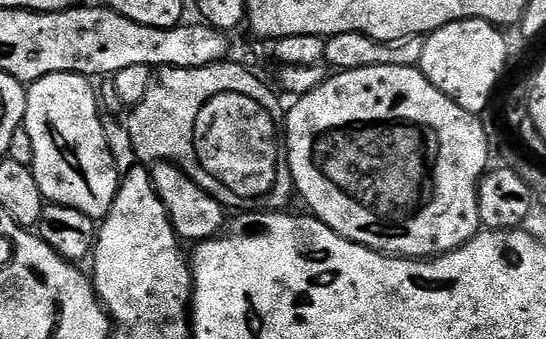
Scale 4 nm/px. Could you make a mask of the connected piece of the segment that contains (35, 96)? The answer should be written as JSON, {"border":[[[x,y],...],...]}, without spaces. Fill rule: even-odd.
{"border":[[[56,73],[55,75],[47,75],[43,79],[32,82],[28,86],[25,95],[25,120],[23,128],[31,137],[32,150],[34,152],[33,164],[31,166],[35,175],[35,183],[39,183],[39,191],[46,202],[62,205],[63,207],[71,207],[75,211],[83,211],[83,215],[94,219],[104,219],[109,214],[111,203],[117,194],[119,184],[119,174],[115,163],[111,159],[111,151],[107,151],[107,139],[103,135],[103,113],[97,110],[97,93],[93,90],[94,82],[88,77],[80,77],[78,73]]]}

